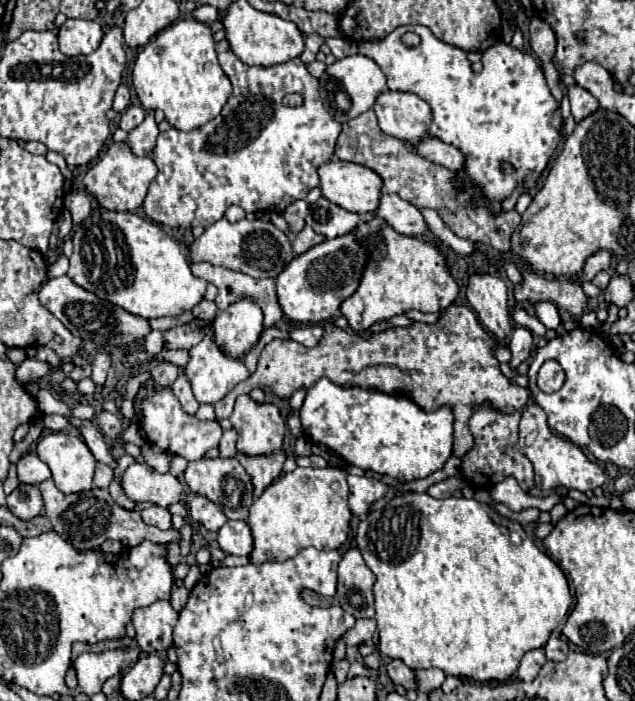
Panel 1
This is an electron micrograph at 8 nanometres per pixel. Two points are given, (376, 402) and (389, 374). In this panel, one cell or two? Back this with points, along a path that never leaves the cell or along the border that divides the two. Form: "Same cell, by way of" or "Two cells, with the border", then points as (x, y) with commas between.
Two cells, with the border (328, 378), (340, 387), (361, 387), (362, 389), (381, 391), (382, 393), (406, 395), (420, 409), (427, 412), (433, 411)

